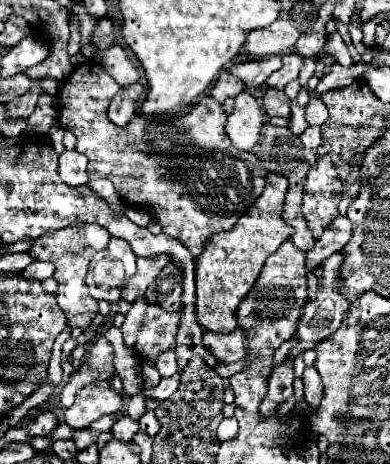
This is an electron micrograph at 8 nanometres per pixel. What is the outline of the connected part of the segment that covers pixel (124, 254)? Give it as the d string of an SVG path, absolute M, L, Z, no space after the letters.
M110 239L110 243L106 245L106 249L102 249L100 253L94 255L92 265L102 259L102 257L114 257L114 259L120 259L124 263L124 269L126 269L126 279L130 279L134 273L136 273L136 257L134 253L130 251L130 245L122 239Z

